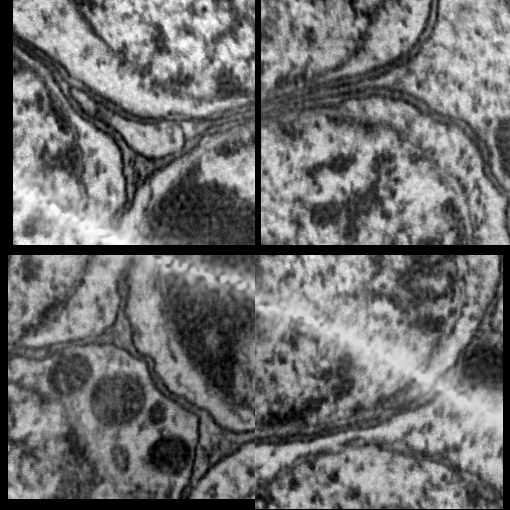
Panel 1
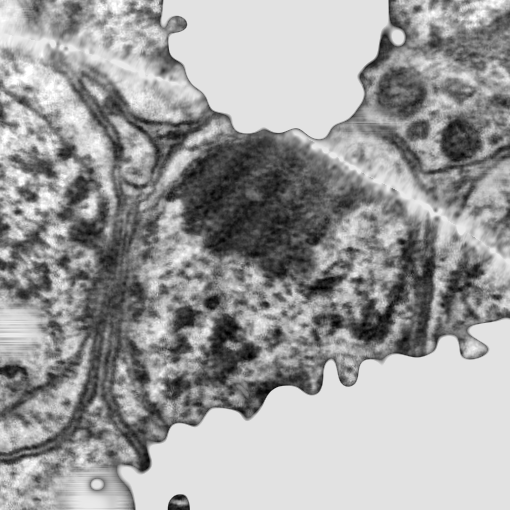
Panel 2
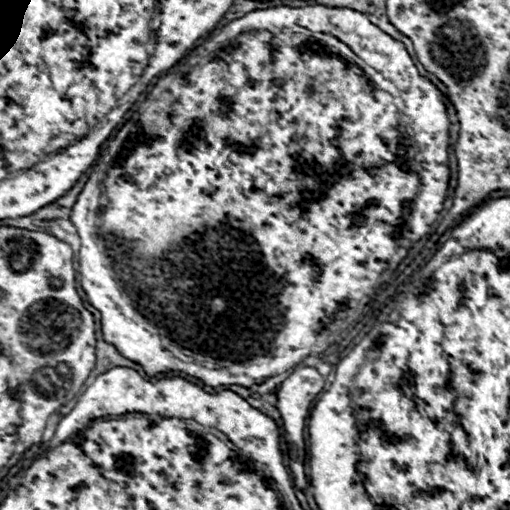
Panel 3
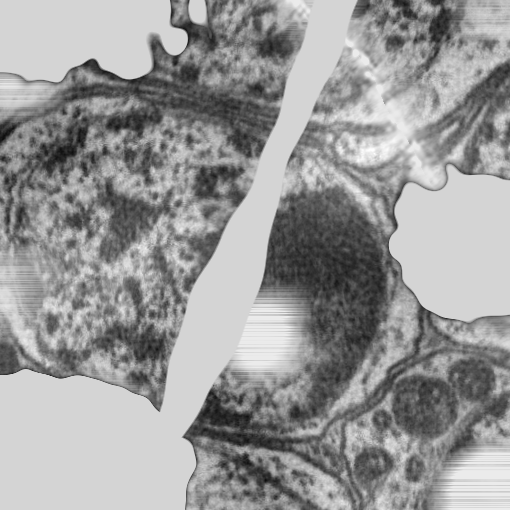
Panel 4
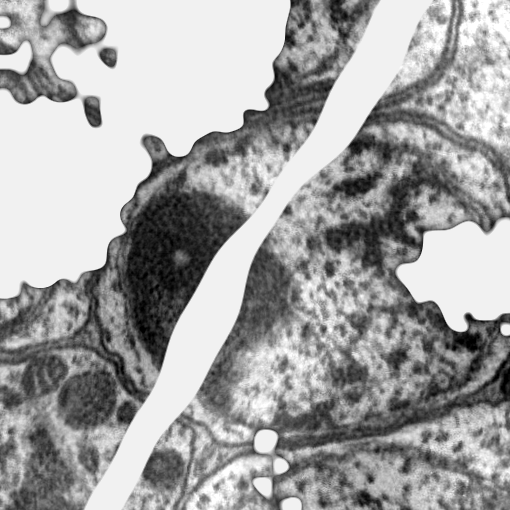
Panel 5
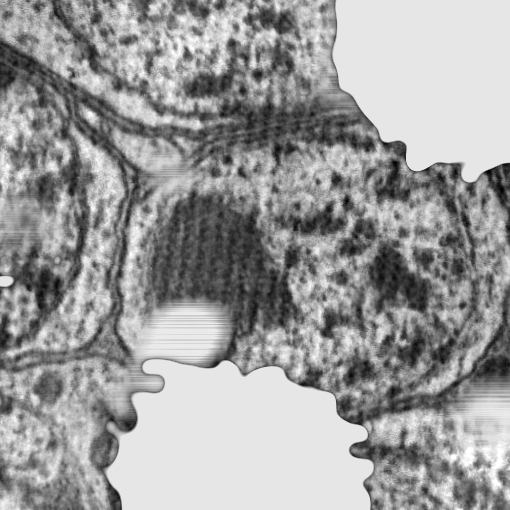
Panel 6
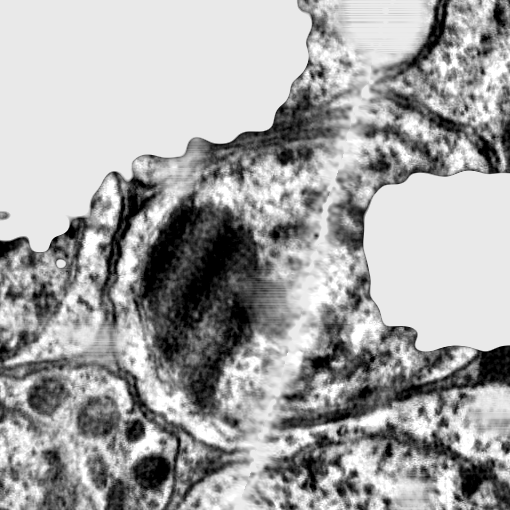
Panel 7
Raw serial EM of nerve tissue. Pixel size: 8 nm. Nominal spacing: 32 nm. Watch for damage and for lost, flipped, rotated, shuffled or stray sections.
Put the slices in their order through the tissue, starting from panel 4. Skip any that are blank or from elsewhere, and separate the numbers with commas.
4, 3, 5, 1, 2, 7, 6

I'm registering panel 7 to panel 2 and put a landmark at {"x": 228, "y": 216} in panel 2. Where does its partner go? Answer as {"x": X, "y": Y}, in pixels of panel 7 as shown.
{"x": 216, "y": 251}

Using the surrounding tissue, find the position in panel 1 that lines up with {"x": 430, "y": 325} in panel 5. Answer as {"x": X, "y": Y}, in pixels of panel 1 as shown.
{"x": 393, "y": 308}

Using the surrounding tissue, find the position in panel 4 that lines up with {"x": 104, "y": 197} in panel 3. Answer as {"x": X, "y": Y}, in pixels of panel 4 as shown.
{"x": 284, "y": 416}

